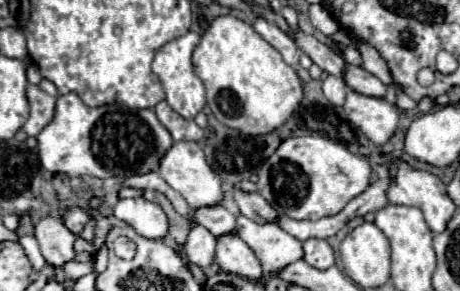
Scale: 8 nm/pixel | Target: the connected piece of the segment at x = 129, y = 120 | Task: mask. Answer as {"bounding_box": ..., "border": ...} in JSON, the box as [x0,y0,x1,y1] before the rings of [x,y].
{"bounding_box":[37,93,173,179],"border":[[[77,93],[59,95],[57,105],[55,105],[55,117],[37,135],[37,141],[39,141],[39,161],[41,161],[43,169],[47,169],[51,173],[65,173],[69,177],[91,175],[91,177],[99,177],[99,179],[145,175],[145,173],[157,171],[157,167],[161,163],[161,155],[165,155],[165,151],[169,151],[169,147],[173,145],[173,137],[159,123],[153,109],[129,111],[119,105],[89,107],[79,99]]]}

